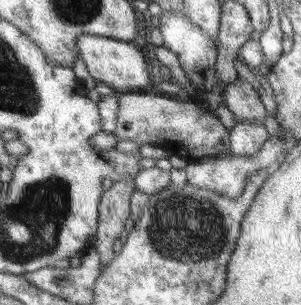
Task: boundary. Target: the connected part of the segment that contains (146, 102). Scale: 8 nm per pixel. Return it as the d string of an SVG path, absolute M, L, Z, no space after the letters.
M152 92L118 93L117 127L112 134L117 141L126 139L140 146L156 144L188 160L232 155L226 125L222 124L215 111L198 107L186 96L176 101Z

